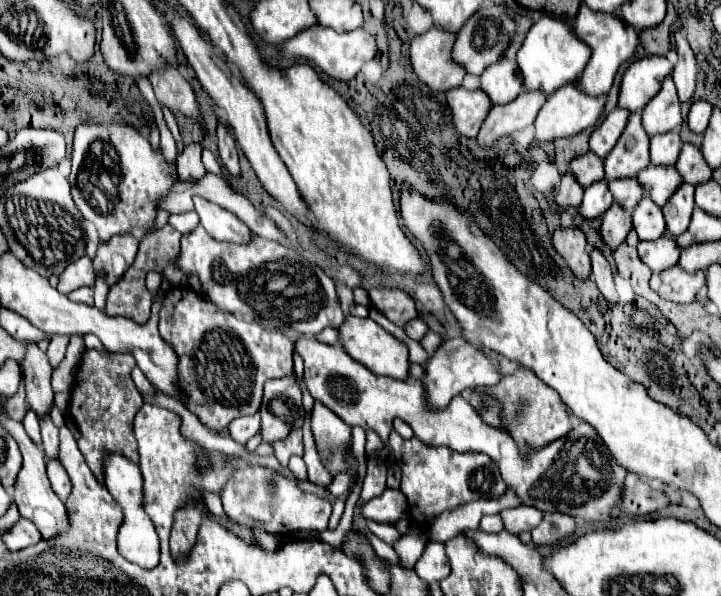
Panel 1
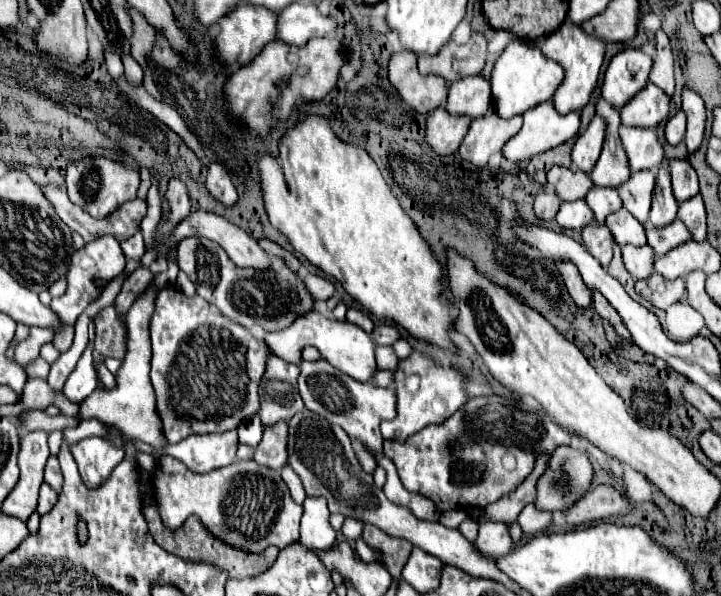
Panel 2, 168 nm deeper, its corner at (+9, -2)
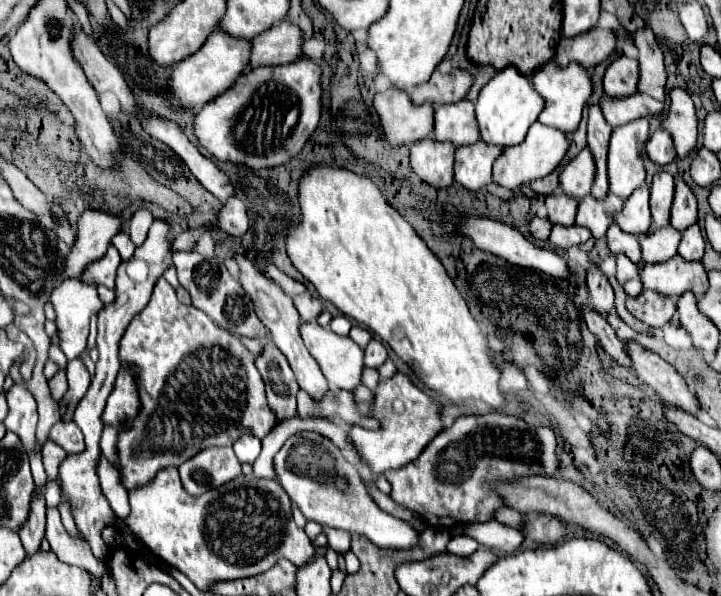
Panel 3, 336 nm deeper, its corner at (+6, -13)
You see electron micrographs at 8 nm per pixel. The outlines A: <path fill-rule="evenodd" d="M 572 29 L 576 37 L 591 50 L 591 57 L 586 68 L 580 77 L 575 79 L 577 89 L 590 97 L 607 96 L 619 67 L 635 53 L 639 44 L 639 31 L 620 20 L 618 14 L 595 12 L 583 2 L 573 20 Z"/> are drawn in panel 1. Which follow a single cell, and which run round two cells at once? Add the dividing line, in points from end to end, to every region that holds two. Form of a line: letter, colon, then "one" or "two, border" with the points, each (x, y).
A: one

